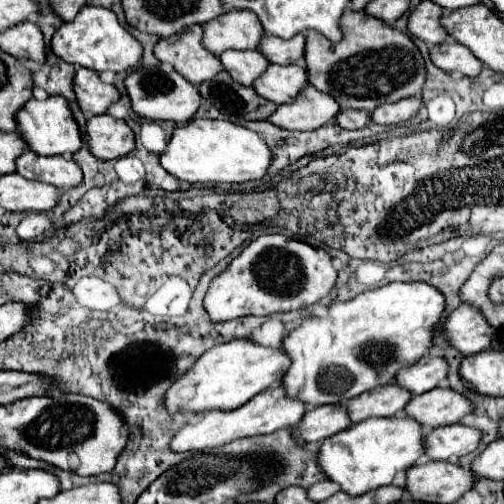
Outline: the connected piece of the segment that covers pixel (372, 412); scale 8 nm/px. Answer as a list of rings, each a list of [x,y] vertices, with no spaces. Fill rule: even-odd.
[[[388,383],[388,387],[378,387],[376,391],[368,391],[346,401],[346,413],[352,423],[360,423],[368,417],[394,417],[396,413],[402,413],[410,397],[412,395],[408,395],[406,389],[400,389],[396,383]]]

